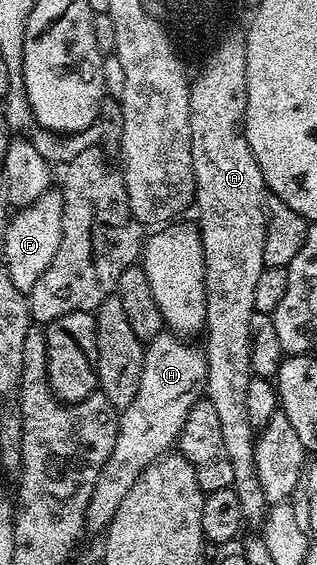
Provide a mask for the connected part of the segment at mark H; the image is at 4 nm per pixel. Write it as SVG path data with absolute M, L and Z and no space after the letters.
M165 333L147 340L144 349L144 364L142 365L142 381L138 381L138 393L134 395L134 401L119 412L118 418L120 428L118 437L114 441L114 453L102 465L102 473L94 485L94 493L90 497L90 505L86 513L85 528L89 532L103 532L110 525L118 505L122 505L122 497L130 493L134 481L151 465L156 459L169 454L177 446L180 438L180 430L190 413L190 409L205 394L208 381L208 358L205 352L199 347L191 347L191 342L185 341L181 336Z

